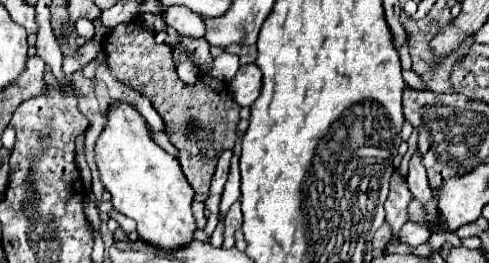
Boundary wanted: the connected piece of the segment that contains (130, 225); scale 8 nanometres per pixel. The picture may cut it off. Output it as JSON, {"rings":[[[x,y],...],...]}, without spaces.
{"rings":[[[116,210],[111,211],[109,217],[115,219],[127,235],[136,229],[136,222],[133,219],[124,216]]]}

